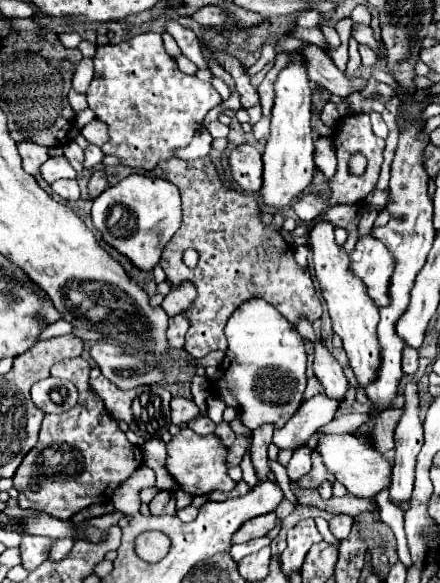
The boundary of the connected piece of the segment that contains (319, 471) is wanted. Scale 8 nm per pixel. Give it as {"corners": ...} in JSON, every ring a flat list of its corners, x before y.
{"corners":[[312,453,312,471,308,475,304,475,298,485,302,489,318,489,322,481,334,481,334,477,324,469,324,463,320,461,320,455,318,453]]}

